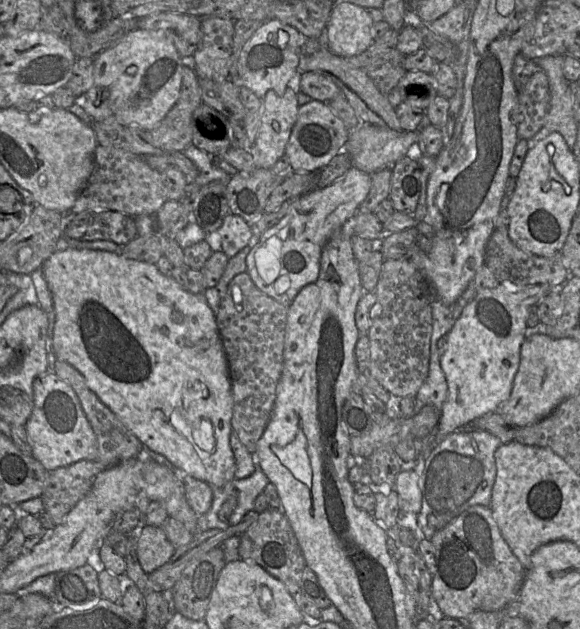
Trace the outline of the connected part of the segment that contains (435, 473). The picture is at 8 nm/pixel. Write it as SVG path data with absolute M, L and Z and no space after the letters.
M471 428L454 431L435 447L433 447L433 433L425 438L414 440L419 440L419 454L414 470L421 473L418 484L422 492L422 507L417 514L417 524L425 538L430 540L437 531L471 506L490 507L497 471L494 453L502 444L498 437L485 430Z

